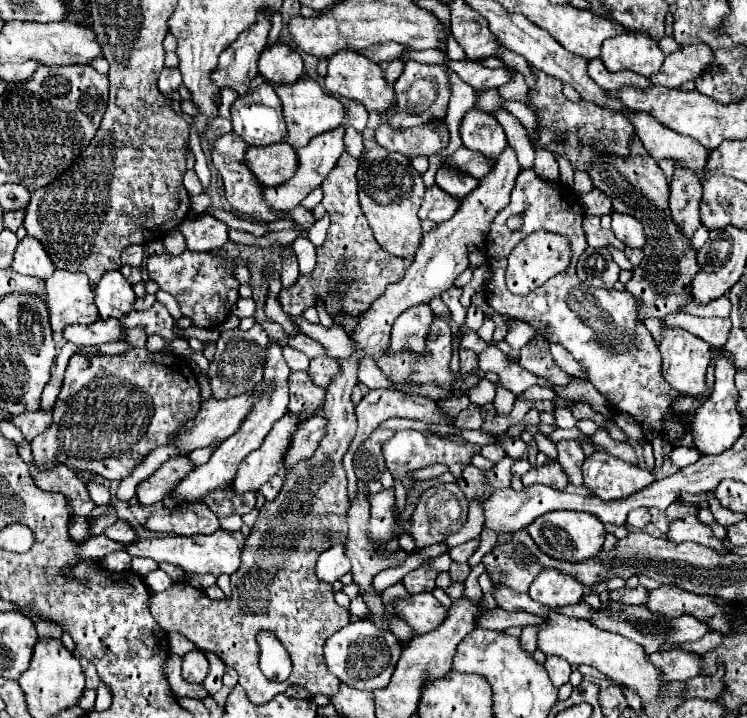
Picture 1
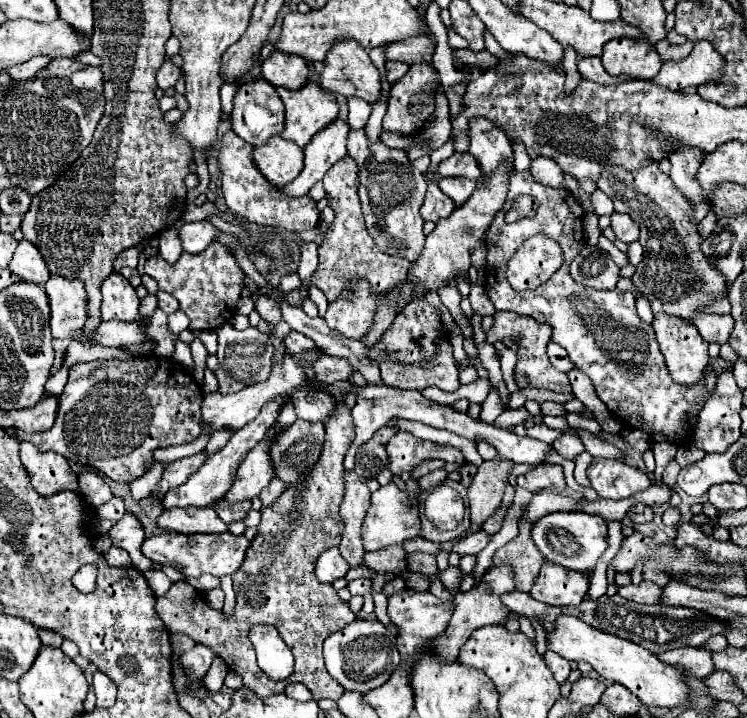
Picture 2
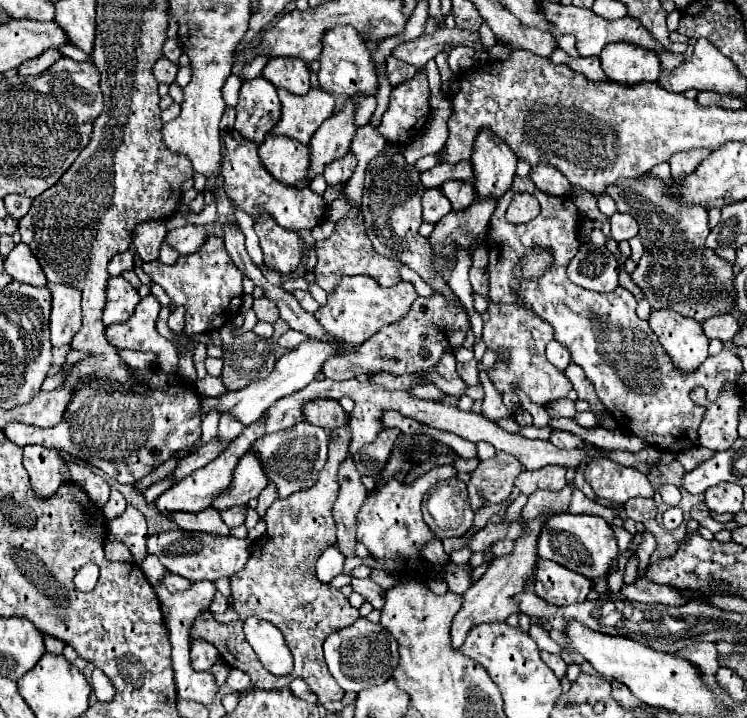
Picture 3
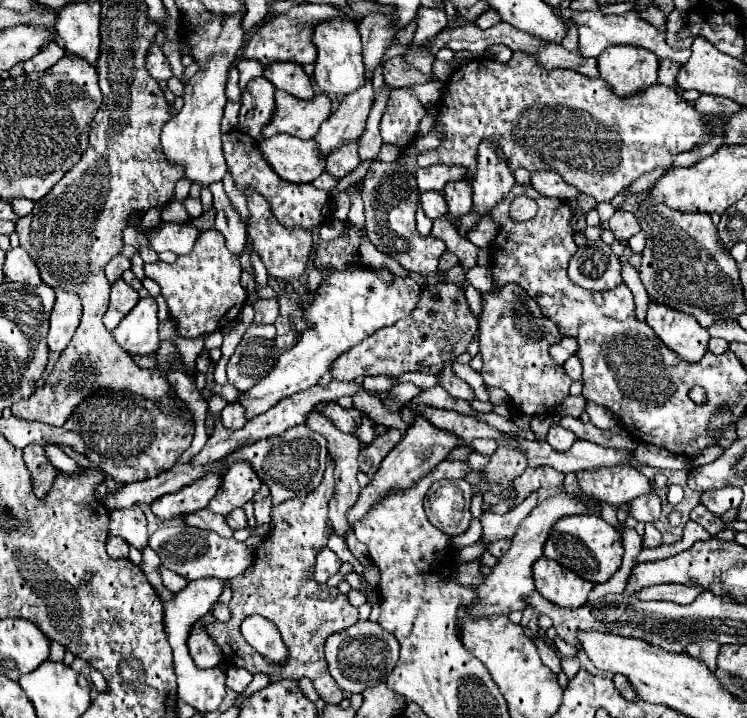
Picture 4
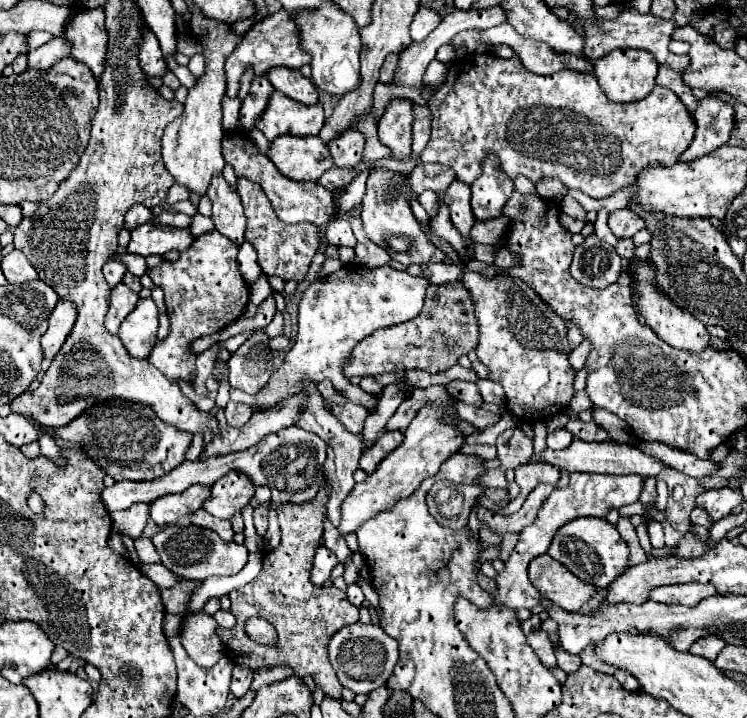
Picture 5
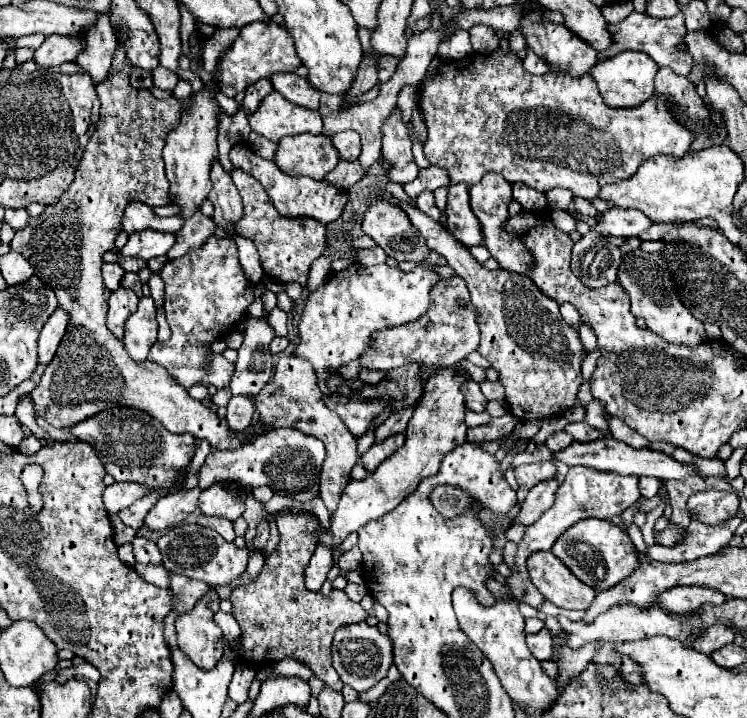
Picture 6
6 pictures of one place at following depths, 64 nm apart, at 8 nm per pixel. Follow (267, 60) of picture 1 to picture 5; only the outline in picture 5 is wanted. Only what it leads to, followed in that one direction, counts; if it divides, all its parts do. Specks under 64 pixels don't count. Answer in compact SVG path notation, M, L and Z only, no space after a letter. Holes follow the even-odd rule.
M272 68L266 78L272 82L272 86L278 92L284 92L292 100L300 104L316 104L318 102L318 92L316 86L300 74L300 70L290 70L290 68Z

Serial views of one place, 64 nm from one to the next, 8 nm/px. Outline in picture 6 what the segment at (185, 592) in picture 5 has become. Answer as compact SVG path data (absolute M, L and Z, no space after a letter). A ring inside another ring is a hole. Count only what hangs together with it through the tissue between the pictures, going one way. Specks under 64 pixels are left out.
M170 572L170 590L172 590L174 598L176 598L176 608L174 608L174 610L176 610L178 614L180 614L180 612L188 612L188 608L194 606L194 604L190 604L190 602L200 600L202 594L212 592L210 586L206 586L206 584L202 584L202 582L194 582L194 580L186 578L186 576L172 574L172 572Z

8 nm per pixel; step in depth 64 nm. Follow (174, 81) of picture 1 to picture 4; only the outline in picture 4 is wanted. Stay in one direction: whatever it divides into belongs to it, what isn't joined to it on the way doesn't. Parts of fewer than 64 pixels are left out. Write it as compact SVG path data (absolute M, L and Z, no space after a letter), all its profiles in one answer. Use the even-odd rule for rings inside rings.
M152 42L152 48L148 50L146 68L148 68L148 74L152 74L152 78L156 78L158 82L168 80L172 76L172 70L170 70L170 66L168 66L168 62L156 42Z

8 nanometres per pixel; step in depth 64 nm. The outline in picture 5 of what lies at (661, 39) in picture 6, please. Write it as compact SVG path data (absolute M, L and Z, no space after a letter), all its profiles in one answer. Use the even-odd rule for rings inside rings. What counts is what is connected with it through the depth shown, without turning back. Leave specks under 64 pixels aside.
M634 8L624 10L616 20L588 20L586 22L586 46L584 46L584 54L590 60L598 60L602 56L606 56L608 52L616 50L616 48L638 48L638 50L648 50L658 64L668 64L670 68L674 68L676 72L684 72L690 64L688 56L678 56L672 54L668 44L672 42L672 34L678 30L674 20L664 20L664 18L656 18L652 14L640 14Z

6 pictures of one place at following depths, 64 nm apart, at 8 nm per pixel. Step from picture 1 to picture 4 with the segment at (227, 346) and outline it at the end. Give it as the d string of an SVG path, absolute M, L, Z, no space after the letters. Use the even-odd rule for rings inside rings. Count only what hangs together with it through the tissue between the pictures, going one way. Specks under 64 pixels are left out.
M250 338L240 342L236 352L228 360L228 382L238 390L248 392L248 388L268 376L272 364L276 364L272 348L274 340L268 338Z

